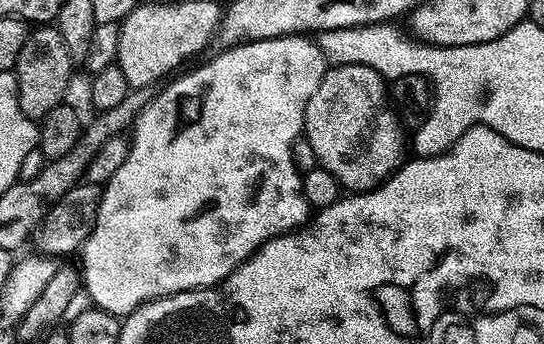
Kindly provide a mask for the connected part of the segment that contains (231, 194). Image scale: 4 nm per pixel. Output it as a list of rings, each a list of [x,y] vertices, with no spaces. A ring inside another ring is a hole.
[[[306,35],[277,37],[263,41],[245,41],[243,45],[231,45],[218,52],[222,53],[216,54],[211,61],[204,62],[191,73],[183,72],[179,81],[171,80],[163,93],[156,93],[151,98],[132,126],[134,137],[132,136],[128,159],[120,163],[116,175],[112,175],[112,179],[102,189],[102,202],[96,223],[80,250],[80,272],[91,302],[119,319],[125,319],[139,305],[154,301],[157,297],[171,297],[174,293],[183,293],[189,289],[219,285],[236,266],[256,253],[258,246],[271,241],[273,237],[279,237],[281,233],[288,233],[305,225],[312,216],[312,206],[302,194],[302,174],[294,165],[293,142],[303,136],[308,99],[316,95],[316,87],[320,87],[320,79],[324,79],[328,68],[326,56],[320,51],[317,40]]]

